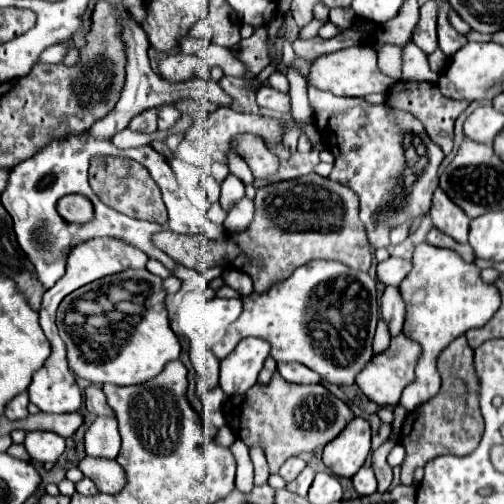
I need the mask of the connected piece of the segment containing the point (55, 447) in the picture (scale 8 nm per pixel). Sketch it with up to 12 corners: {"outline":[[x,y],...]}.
{"outline":[[28,432],[24,446],[40,464],[56,462],[66,448],[54,432]]}

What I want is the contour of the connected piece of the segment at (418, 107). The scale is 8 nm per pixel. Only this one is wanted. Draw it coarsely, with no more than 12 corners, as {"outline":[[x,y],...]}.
{"outline":[[398,80],[386,106],[416,116],[452,152],[454,120],[468,108],[432,82]]}

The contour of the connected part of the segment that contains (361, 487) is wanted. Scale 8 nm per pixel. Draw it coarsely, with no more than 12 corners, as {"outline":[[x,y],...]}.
{"outline":[[360,468],[352,482],[360,496],[376,492],[372,468]]}

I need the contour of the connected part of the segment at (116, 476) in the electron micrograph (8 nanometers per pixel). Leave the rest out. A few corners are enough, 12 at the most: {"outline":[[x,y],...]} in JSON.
{"outline":[[84,456],[78,468],[104,494],[120,492],[124,470],[116,460]]}

